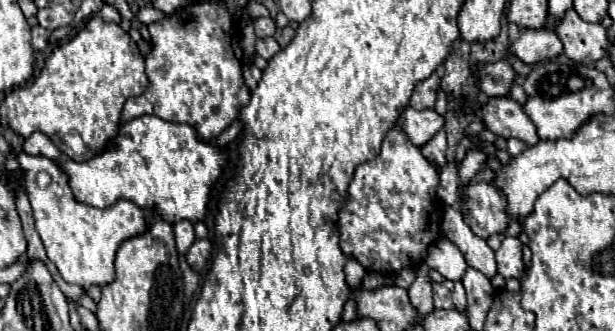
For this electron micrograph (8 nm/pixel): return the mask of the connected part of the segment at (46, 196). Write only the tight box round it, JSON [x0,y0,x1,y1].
[18,152,148,288]

